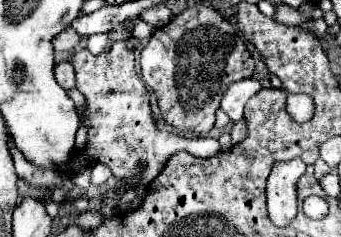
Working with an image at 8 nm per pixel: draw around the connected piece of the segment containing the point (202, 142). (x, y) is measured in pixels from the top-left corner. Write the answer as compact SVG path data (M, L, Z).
M126 41L114 43L112 51L98 57L92 57L88 49L80 49L72 55L70 63L76 69L76 89L86 97L86 103L78 115L82 125L88 125L88 141L80 151L88 165L104 163L110 167L114 177L122 179L132 175L138 163L146 163L148 169L144 171L144 181L150 183L162 171L164 163L178 151L188 151L202 159L220 153L220 143L216 139L188 139L156 131L150 117L148 91L136 69L136 55L126 49Z

